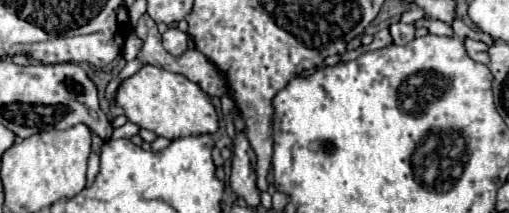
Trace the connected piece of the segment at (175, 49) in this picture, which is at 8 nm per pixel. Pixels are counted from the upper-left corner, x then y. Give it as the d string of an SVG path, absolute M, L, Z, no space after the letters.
M169 28L163 34L163 48L173 56L183 54L187 50L187 44L189 44L189 36L185 32L181 32L179 28Z

